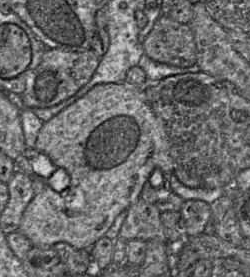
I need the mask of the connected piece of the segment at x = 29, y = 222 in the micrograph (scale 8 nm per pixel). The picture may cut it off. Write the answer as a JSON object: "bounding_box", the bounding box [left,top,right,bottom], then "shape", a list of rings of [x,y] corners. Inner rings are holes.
{"bounding_box":[18,81,174,250],"shape":[[[125,81],[122,83],[95,85],[83,97],[60,111],[49,121],[44,122],[37,136],[34,148],[40,153],[45,154],[50,159],[52,165],[57,168],[63,168],[70,176],[69,187],[60,193],[54,191],[49,186],[46,179],[39,176],[32,178],[34,197],[28,203],[23,212],[18,232],[27,237],[34,247],[49,248],[53,247],[56,243],[65,242],[75,249],[90,250],[96,241],[105,236],[106,232],[114,223],[116,217],[140,198],[144,184],[155,169],[160,169],[167,179],[169,179],[171,174],[174,174],[174,161],[171,156],[171,141],[165,122],[154,112],[149,104],[145,87],[128,84]]]}

